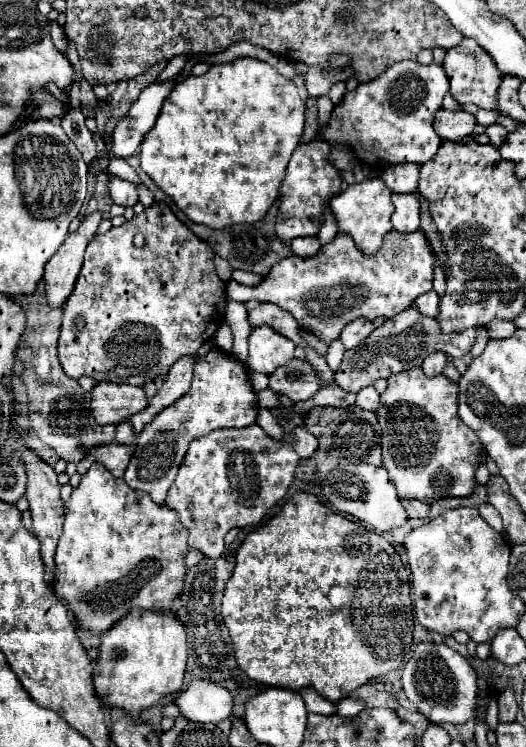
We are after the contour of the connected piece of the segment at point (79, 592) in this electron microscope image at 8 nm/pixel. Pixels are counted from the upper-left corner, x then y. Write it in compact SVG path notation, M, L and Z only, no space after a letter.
M93 464L81 484L73 490L69 502L65 502L65 526L55 552L53 590L59 598L67 600L67 608L79 618L81 628L103 634L131 608L173 608L175 598L183 590L183 578L187 572L183 558L187 550L187 530L175 512L165 504L153 504L145 492L127 488L123 478L115 480L101 464Z

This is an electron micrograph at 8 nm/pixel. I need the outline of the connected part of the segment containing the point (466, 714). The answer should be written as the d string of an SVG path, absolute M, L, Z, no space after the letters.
M417 644L403 668L403 690L419 712L435 724L465 724L477 710L477 672L457 650L447 644Z

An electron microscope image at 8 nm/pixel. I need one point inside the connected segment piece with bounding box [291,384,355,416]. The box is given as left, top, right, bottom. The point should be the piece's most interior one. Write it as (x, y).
(332, 395)

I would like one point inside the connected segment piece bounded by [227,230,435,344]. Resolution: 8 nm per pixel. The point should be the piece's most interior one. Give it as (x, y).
(339, 284)

